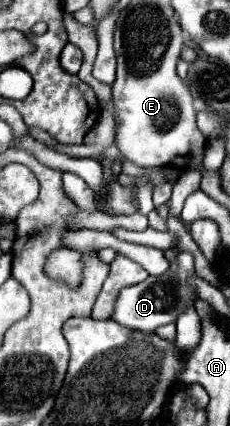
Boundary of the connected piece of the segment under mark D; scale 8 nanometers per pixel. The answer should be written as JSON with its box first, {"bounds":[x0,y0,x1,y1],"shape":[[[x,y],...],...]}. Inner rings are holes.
{"bounds":[111,252,199,332],"shape":[[[179,252],[177,258],[171,262],[167,274],[149,276],[141,284],[123,288],[117,298],[115,312],[111,318],[131,330],[141,330],[141,332],[155,332],[159,326],[175,322],[177,316],[187,308],[187,304],[195,302],[199,298],[195,288],[191,288],[191,284],[189,284],[191,276],[195,276],[193,256],[191,256],[191,252]]]}

